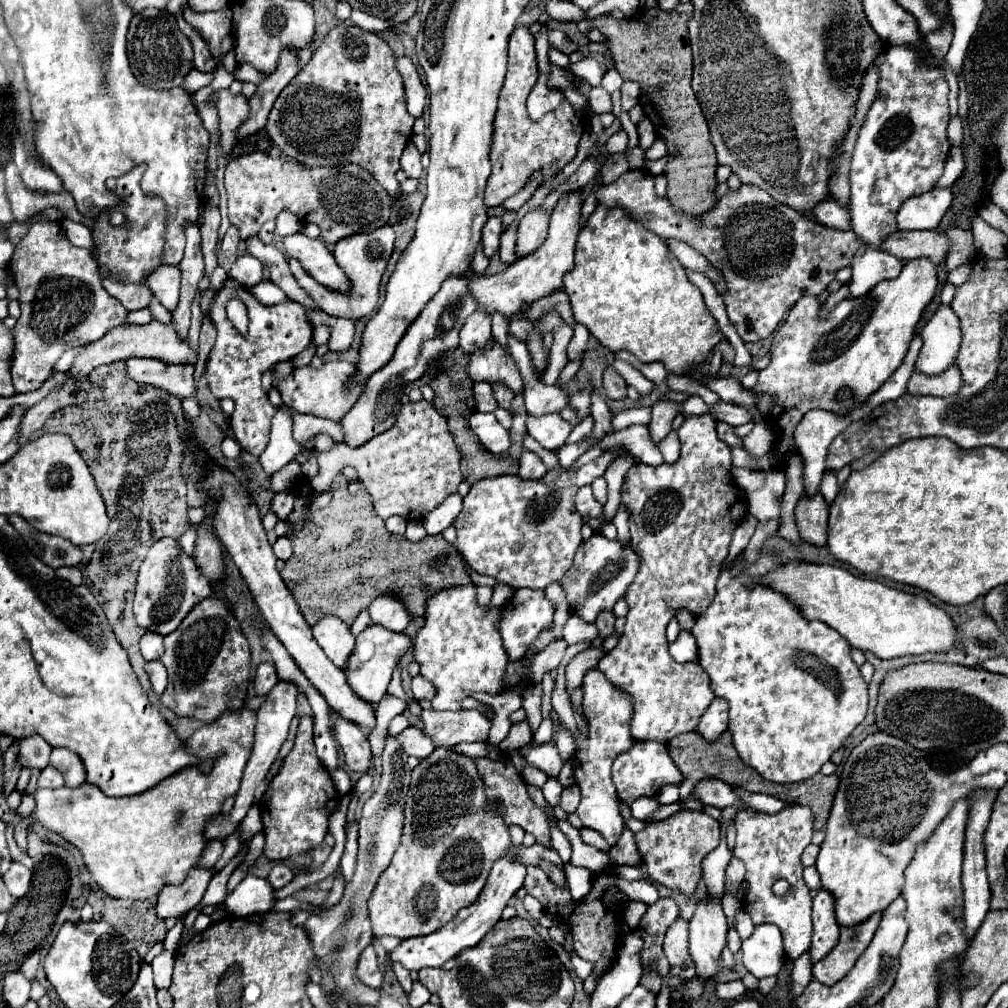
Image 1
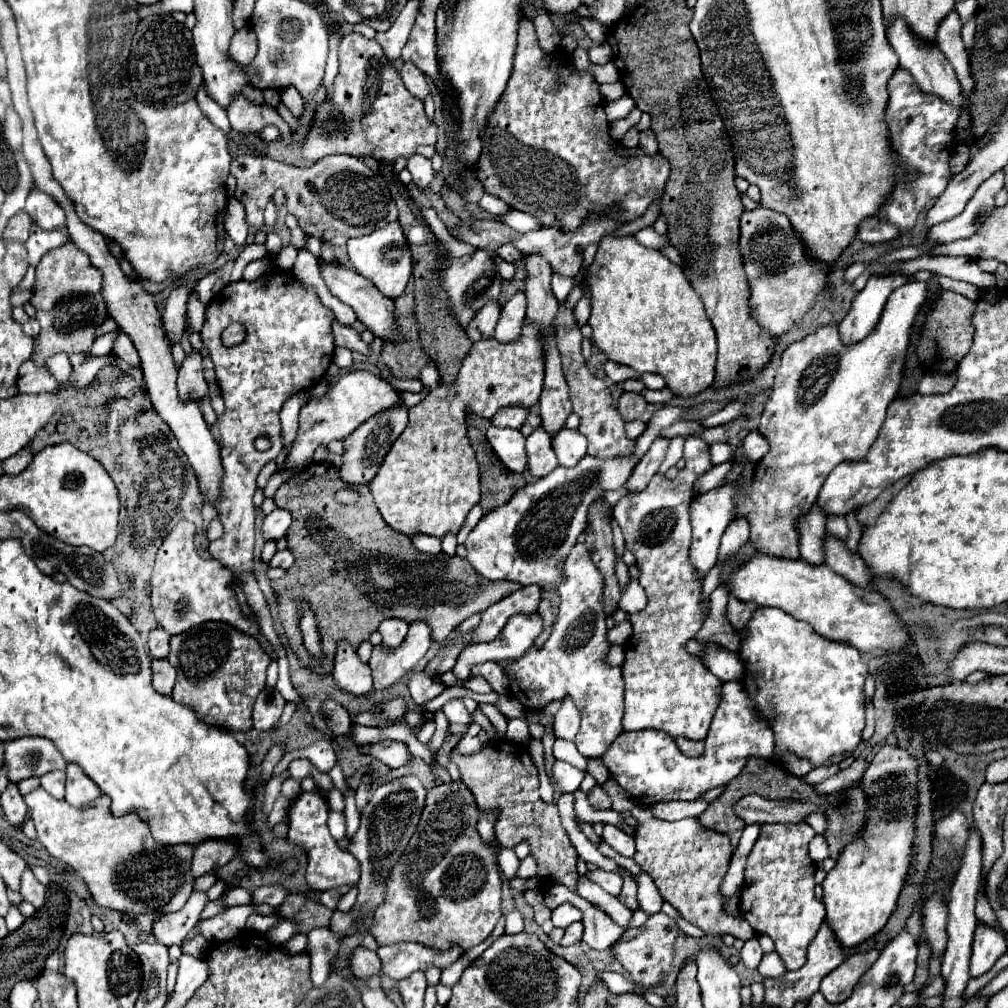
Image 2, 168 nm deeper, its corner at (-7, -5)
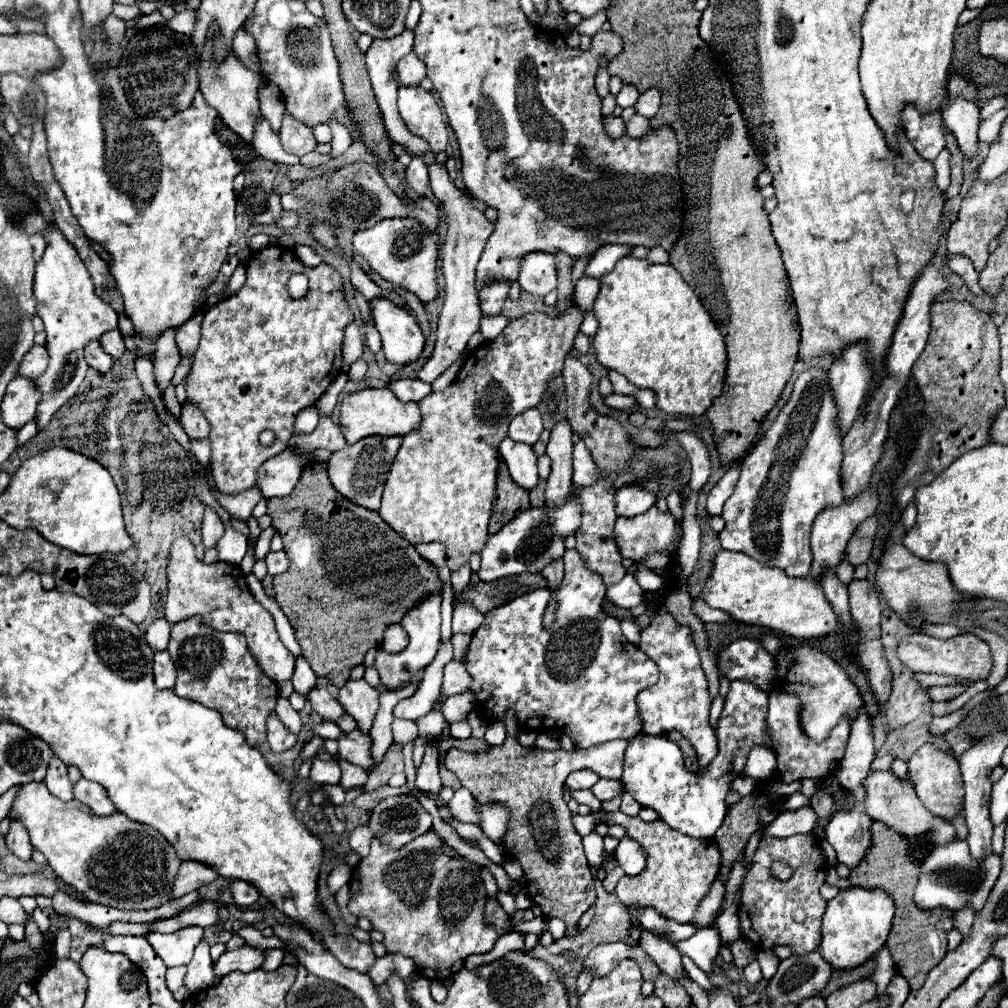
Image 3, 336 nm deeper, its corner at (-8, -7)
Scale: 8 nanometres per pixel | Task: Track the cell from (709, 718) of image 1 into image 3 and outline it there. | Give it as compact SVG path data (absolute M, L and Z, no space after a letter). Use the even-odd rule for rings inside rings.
M733 680L723 704L721 718L715 726L719 752L705 768L705 772L687 770L679 746L665 736L637 734L633 740L629 740L629 746L625 750L621 784L641 806L657 810L659 818L671 828L691 838L713 838L727 810L725 796L729 792L729 786L737 776L743 774L749 752L755 746L773 748L765 722L767 710L769 694L765 690L743 680Z

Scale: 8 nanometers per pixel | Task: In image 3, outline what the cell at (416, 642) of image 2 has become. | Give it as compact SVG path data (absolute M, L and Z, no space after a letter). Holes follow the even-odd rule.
M429 596L425 598L421 604L417 604L413 610L407 612L407 616L401 620L401 625L405 629L409 637L409 644L403 652L399 654L385 654L381 660L375 660L375 668L379 672L381 684L387 690L395 690L395 688L403 688L405 684L411 682L411 676L419 670L423 670L425 666L429 666L439 650L439 626L441 626L441 596Z

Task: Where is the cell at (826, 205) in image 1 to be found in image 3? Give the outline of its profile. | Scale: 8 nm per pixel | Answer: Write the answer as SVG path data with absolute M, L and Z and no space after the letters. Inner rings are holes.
M945 254L945 256L943 256L943 262L947 264L949 270L953 270L955 274L959 274L959 276L967 282L967 286L969 286L969 290L971 290L973 294L977 294L977 296L983 294L983 288L981 288L979 282L977 282L979 276L977 276L977 272L975 272L975 268L973 268L973 264L971 264L969 258L965 258L965 256L961 256L961 254L955 254L955 256Z

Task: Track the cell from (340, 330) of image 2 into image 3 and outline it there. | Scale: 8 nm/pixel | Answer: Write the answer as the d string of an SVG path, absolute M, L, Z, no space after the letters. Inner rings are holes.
M397 378L397 380L391 380L387 388L391 388L393 394L401 402L419 402L419 400L423 400L423 396L427 396L431 392L431 384L425 384L419 378L415 378L415 380Z

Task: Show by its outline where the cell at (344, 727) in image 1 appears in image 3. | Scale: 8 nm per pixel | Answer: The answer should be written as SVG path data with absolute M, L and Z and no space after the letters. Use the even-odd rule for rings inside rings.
M313 688L309 692L309 702L313 706L313 710L325 720L325 722L337 722L341 716L345 716L345 708L323 688Z

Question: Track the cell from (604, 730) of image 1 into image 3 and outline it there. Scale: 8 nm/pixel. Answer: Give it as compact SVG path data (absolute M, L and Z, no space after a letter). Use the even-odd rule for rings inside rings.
M623 836L615 848L615 858L623 866L625 874L633 876L645 868L645 850L637 840L631 840L629 836Z

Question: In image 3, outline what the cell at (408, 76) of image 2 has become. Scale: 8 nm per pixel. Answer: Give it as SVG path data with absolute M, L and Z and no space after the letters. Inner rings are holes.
M409 52L397 64L397 78L403 86L419 86L425 78L425 64L417 58L417 54Z

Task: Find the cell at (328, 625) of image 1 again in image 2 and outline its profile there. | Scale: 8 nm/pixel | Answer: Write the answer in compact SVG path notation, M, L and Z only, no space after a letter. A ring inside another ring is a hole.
M340 642L334 662L334 682L340 690L352 696L366 696L372 692L370 666L362 664L356 650L348 642Z

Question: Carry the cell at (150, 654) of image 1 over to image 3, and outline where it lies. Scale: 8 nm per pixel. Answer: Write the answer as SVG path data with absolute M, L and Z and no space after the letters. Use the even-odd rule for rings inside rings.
M161 618L161 620L155 620L149 628L147 628L147 644L155 650L155 652L161 652L161 650L167 650L167 644L169 644L169 632L171 632L171 624Z

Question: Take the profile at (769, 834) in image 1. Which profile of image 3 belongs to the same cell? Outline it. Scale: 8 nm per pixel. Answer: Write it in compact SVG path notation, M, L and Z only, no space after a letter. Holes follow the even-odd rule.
M795 834L789 838L763 838L759 842L759 848L753 858L753 866L747 872L745 884L743 884L743 896L741 896L741 912L745 918L745 920L741 920L743 936L749 938L755 944L755 948L759 948L759 950L771 948L773 944L789 944L795 956L805 956L805 954L817 950L821 944L821 916L823 916L825 904L827 904L819 896L819 888L825 882L825 872L827 872L827 864L819 852L819 840L813 840L811 834ZM773 862L789 864L793 870L791 878L777 880L777 876L773 876L773 872L771 872Z

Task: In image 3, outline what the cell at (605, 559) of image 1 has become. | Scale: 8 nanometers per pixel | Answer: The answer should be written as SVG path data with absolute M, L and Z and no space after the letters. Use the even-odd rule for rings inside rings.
M567 550L563 556L565 578L557 590L557 618L551 630L541 628L545 604L551 596L549 590L539 588L513 598L505 606L487 612L483 624L473 632L473 640L467 652L465 668L473 676L471 690L477 696L477 708L489 720L503 720L503 712L513 708L517 722L527 730L557 730L567 734L575 748L591 748L609 740L631 740L641 732L641 720L637 716L635 696L641 688L649 688L657 682L657 664L645 656L637 646L627 644L619 628L619 620L603 614L603 598L607 586L601 576L589 570L579 552Z

